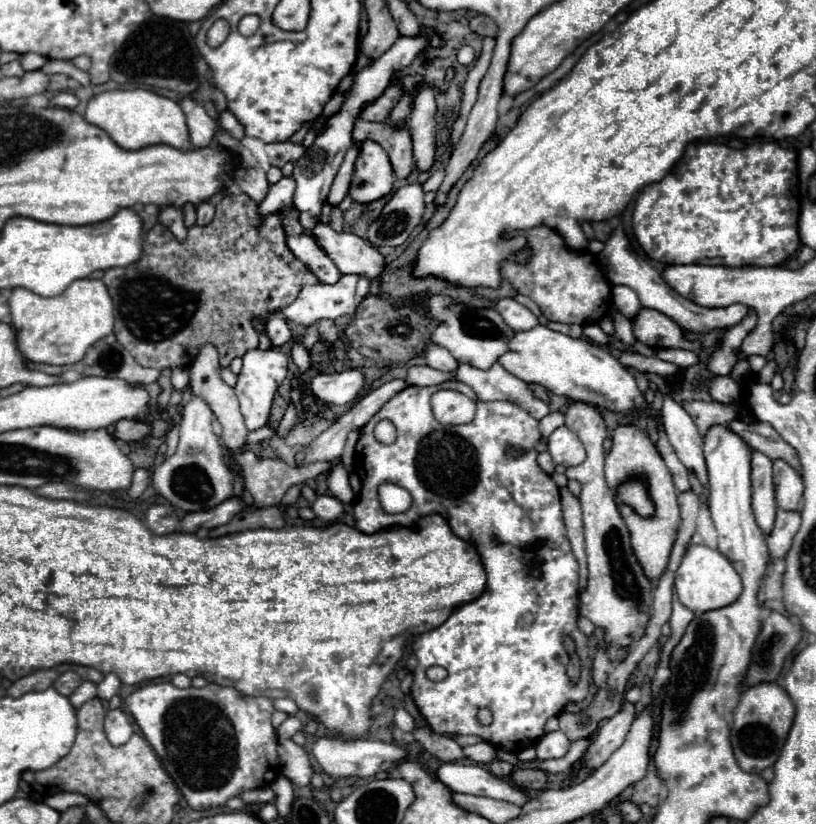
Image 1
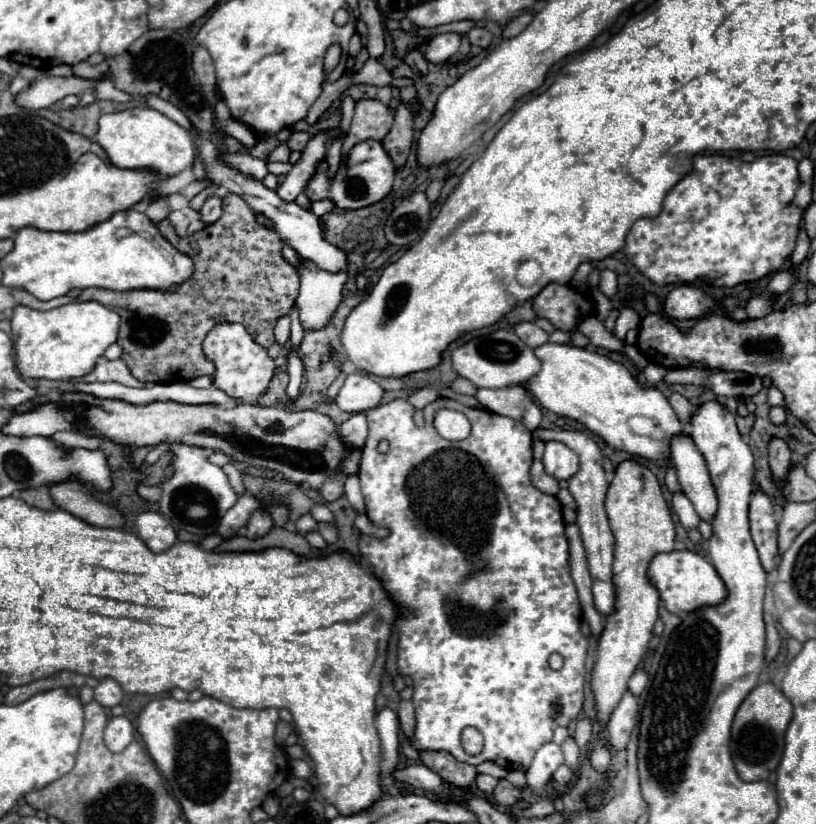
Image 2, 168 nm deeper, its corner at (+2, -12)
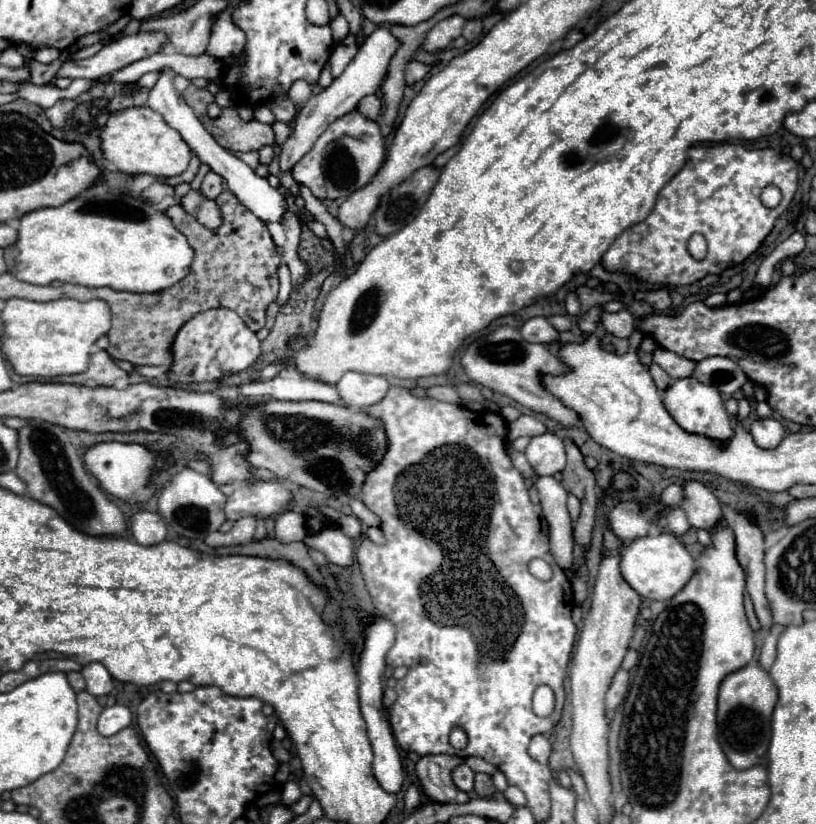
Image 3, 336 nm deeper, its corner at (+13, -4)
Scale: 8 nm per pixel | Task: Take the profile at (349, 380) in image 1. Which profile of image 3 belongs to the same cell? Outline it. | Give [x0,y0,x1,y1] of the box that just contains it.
[335,372,387,410]

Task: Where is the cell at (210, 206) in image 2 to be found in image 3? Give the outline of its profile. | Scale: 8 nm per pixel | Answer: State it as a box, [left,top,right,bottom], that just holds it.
[201,172,223,200]

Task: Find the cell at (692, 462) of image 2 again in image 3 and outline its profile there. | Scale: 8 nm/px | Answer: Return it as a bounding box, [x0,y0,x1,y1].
[681,480,723,530]

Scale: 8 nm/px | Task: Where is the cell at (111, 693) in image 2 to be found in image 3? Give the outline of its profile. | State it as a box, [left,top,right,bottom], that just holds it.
[81,662,113,696]

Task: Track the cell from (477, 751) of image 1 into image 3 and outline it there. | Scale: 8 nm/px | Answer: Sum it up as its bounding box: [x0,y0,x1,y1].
[465,758,497,774]

